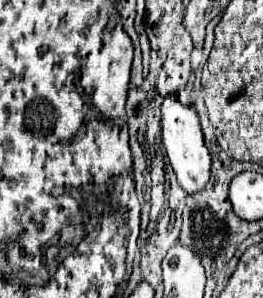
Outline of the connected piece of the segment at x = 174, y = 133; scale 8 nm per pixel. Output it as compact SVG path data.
M170 94L162 102L162 120L160 120L160 132L162 132L162 146L166 150L166 156L174 168L174 174L180 182L180 186L186 192L198 192L204 188L204 184L210 178L210 152L204 144L200 120L194 108L182 104L178 96Z

